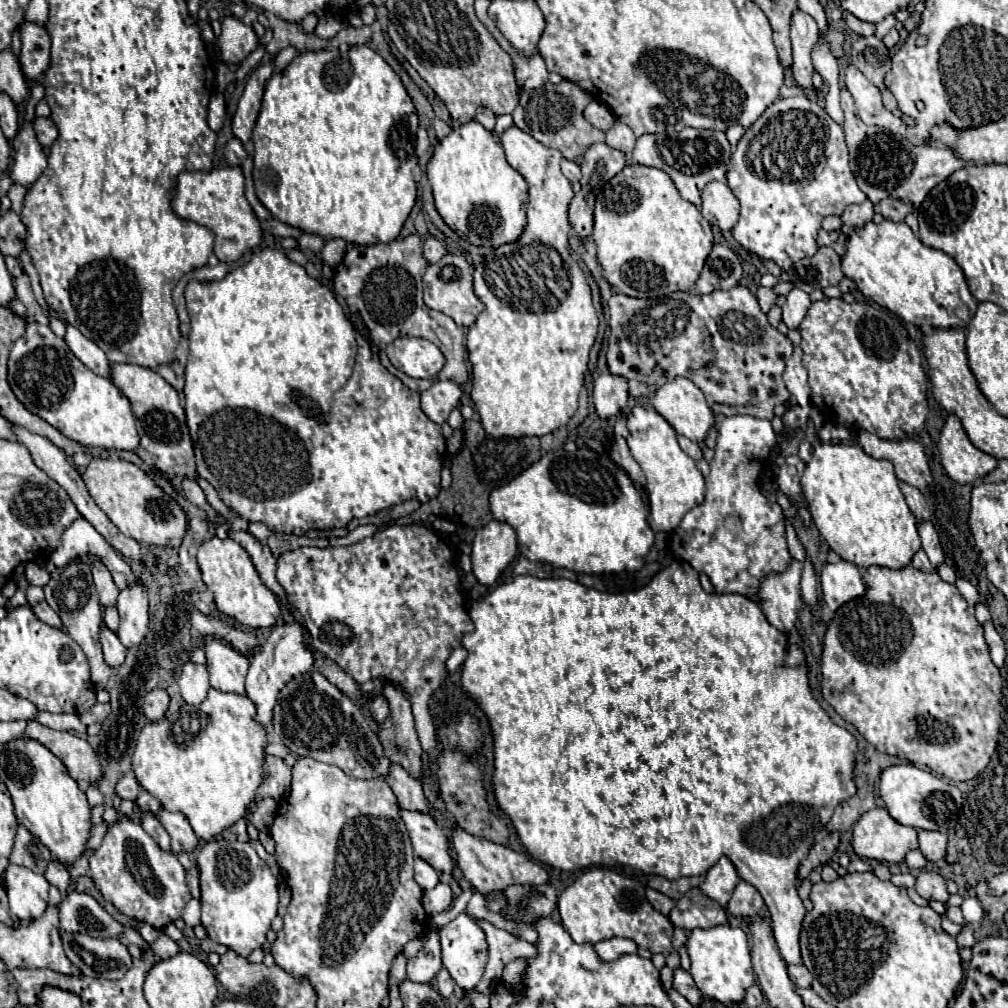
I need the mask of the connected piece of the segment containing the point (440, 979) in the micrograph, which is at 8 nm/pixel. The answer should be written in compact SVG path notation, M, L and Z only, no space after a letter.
M440 969L440 973L436 975L436 989L438 989L438 993L440 993L442 997L450 997L450 995L452 995L452 991L454 991L454 981L452 981L452 977L448 975L446 969Z

